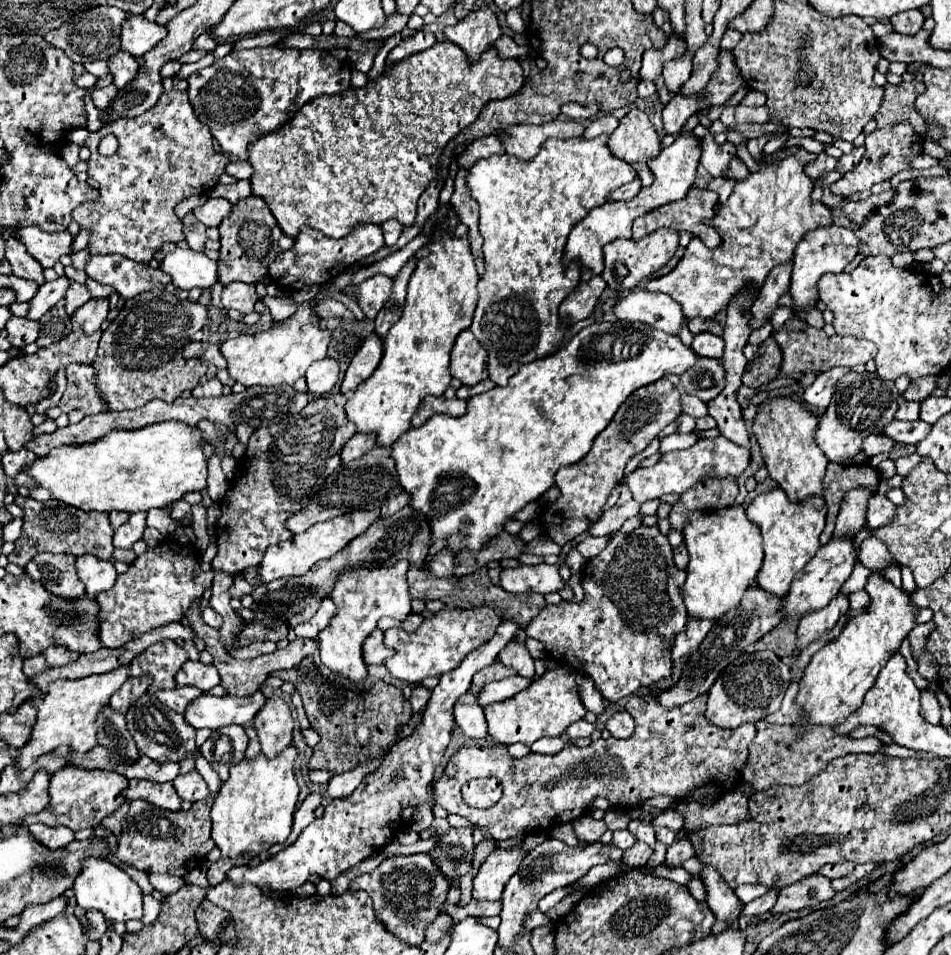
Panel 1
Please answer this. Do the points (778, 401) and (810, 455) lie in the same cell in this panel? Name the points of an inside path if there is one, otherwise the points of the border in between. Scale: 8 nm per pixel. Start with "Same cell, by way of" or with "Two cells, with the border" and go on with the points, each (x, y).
Same cell, by way of (797, 425)

